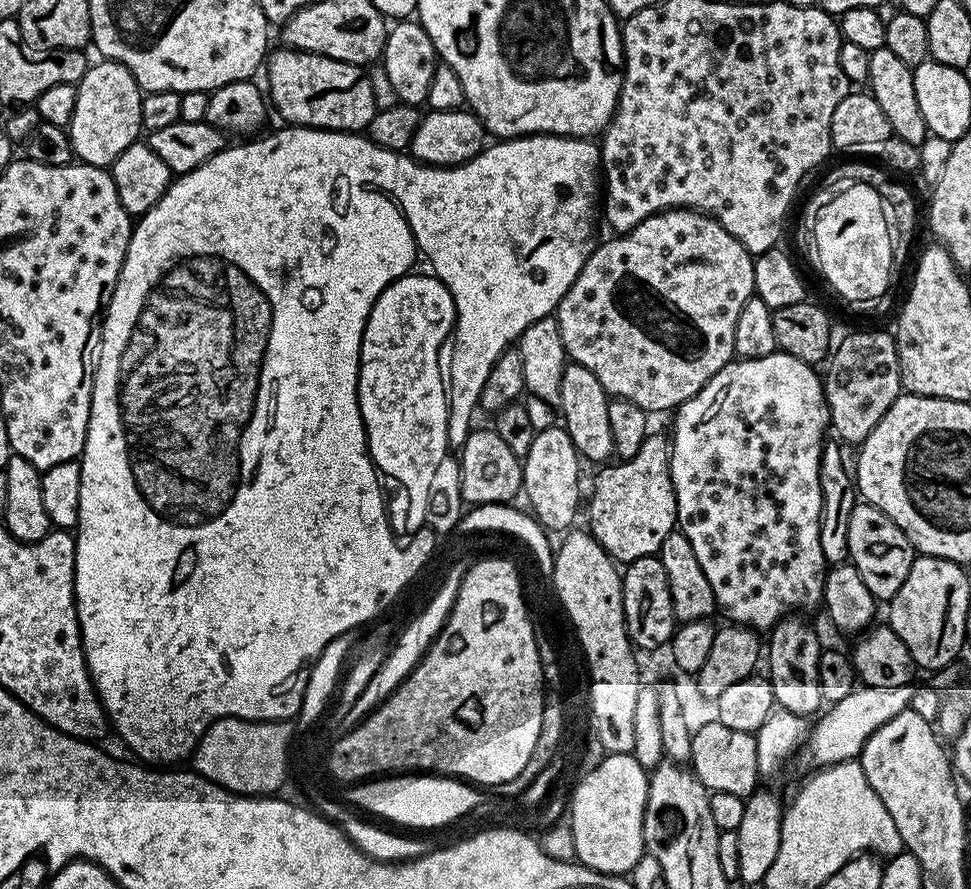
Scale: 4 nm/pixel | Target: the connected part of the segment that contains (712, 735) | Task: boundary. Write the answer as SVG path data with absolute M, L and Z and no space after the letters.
M715 718L709 720L709 724L702 725L700 729L697 727L692 733L692 771L709 793L725 792L749 797L757 791L756 779L760 780L762 776L758 764L757 737L751 732L730 730L730 726L722 726Z

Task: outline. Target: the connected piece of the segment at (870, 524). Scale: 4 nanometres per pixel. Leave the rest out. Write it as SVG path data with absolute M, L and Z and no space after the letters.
M867 502L856 503L850 514L848 560L858 570L862 582L866 582L866 590L870 590L870 594L876 597L877 601L887 602L894 594L898 594L898 586L902 586L902 582L906 582L906 574L910 574L910 566L917 555L916 549L906 538L906 534L902 534L902 530L898 530L895 522L886 518L886 514L882 514L882 510L878 510L873 504Z

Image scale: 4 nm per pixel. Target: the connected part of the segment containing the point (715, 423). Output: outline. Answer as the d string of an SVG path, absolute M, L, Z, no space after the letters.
M777 350L777 351L774 351L774 352L771 352L771 353L770 353L770 354L766 354L766 355L765 355L765 356L763 356L763 357L762 357L762 358L754 358L754 359L753 359L753 360L742 360L742 359L739 359L739 358L736 358L736 359L733 359L733 361L732 361L732 363L731 363L731 364L728 364L728 365L727 365L727 366L726 366L726 367L725 367L725 368L723 368L723 369L722 369L722 370L721 370L721 372L719 372L719 373L718 373L718 374L714 374L714 378L710 378L710 382L706 382L706 386L702 386L702 390L698 390L698 394L694 394L694 398L690 398L690 399L689 399L689 400L688 400L688 401L686 401L686 402L685 402L685 404L682 404L682 405L680 405L680 407L679 407L679 408L677 408L677 409L675 409L675 412L674 412L674 417L675 417L675 416L676 416L676 421L674 421L674 422L673 422L673 424L672 424L672 432L671 432L671 431L670 431L670 455L669 455L669 457L668 457L668 469L669 469L669 470L670 470L670 474L671 474L671 475L672 475L672 485L673 485L673 486L674 486L674 490L675 490L675 491L676 491L676 523L677 523L677 525L678 525L678 531L679 531L679 532L680 532L680 533L681 533L681 534L683 534L683 536L684 536L684 537L686 537L686 539L688 539L688 541L689 541L689 542L690 542L690 546L694 546L694 558L698 558L698 566L702 566L702 574L706 574L706 582L710 582L710 590L714 590L714 598L715 598L715 599L716 599L716 606L717 606L717 609L719 609L719 611L720 611L720 612L721 612L721 613L722 613L722 612L723 612L723 611L724 611L724 612L725 612L725 614L726 614L726 615L728 615L728 616L729 616L729 617L728 617L728 618L727 618L727 619L728 619L728 620L729 620L729 621L731 621L731 623L734 623L734 624L738 624L738 625L741 625L741 626L747 626L747 627L749 627L749 628L751 628L751 629L753 629L753 630L755 630L755 631L756 631L756 632L757 632L757 633L760 633L760 634L764 634L764 633L767 633L767 632L768 632L768 631L769 631L769 630L771 630L771 629L773 629L773 628L775 628L775 627L776 627L776 624L777 624L777 622L779 622L779 620L781 620L781 619L782 619L782 618L783 618L783 617L785 617L785 616L787 616L787 615L789 615L789 613L791 613L791 612L792 612L792 611L793 611L793 610L800 610L800 609L796 609L796 608L816 608L816 607L818 607L818 606L819 606L819 607L821 607L821 604L822 604L822 601L823 601L823 599L824 599L824 577L825 577L825 575L826 575L826 561L825 561L825 559L824 559L824 555L823 555L823 554L822 554L822 538L821 538L821 537L820 537L820 515L821 515L821 514L822 514L822 486L821 486L821 485L820 485L820 455L821 455L821 454L822 454L822 450L823 450L823 449L824 449L824 446L825 446L825 443L826 443L826 437L824 437L824 431L825 431L825 432L826 432L826 433L827 433L827 432L828 432L828 431L829 431L829 428L830 428L830 421L829 421L829 419L828 419L828 403L827 403L827 402L826 402L826 398L825 398L825 397L824 397L824 385L823 385L823 383L822 383L822 380L821 380L821 377L820 377L820 376L819 376L819 375L818 375L818 372L817 372L817 376L816 376L816 371L817 371L817 369L816 369L816 368L815 368L815 367L813 367L813 365L810 365L810 364L807 364L807 363L806 363L806 362L802 362L802 361L801 361L801 360L799 360L799 359L798 359L798 358L794 358L794 357L793 357L793 356L792 356L792 355L790 355L790 353L788 353L788 352L781 352L781 351L779 351L779 350Z

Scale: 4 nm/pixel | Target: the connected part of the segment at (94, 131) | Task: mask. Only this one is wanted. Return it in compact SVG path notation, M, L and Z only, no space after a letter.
M104 60L100 64L93 63L86 75L76 85L78 102L74 102L74 114L68 124L66 135L72 146L75 159L96 168L107 169L126 150L126 146L137 143L142 136L142 89L136 83L126 66L114 60Z

